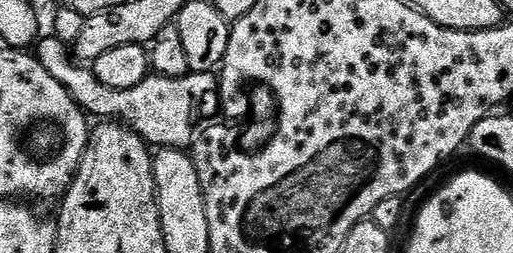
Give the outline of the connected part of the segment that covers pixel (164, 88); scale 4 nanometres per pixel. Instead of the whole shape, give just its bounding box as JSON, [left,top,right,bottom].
[36,34,219,150]

